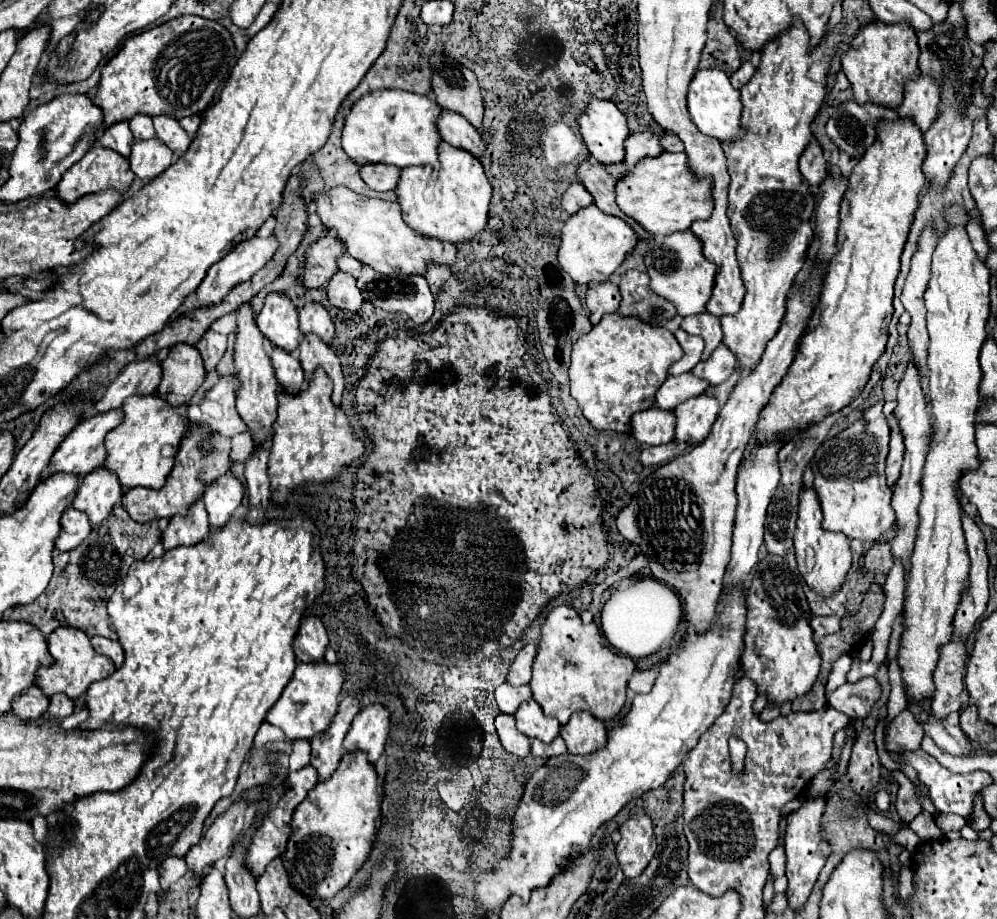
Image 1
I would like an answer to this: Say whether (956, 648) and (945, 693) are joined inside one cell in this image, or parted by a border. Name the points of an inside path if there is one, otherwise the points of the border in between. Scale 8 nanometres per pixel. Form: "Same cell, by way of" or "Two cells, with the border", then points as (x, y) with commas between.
Same cell, by way of (957, 674), (943, 692)

